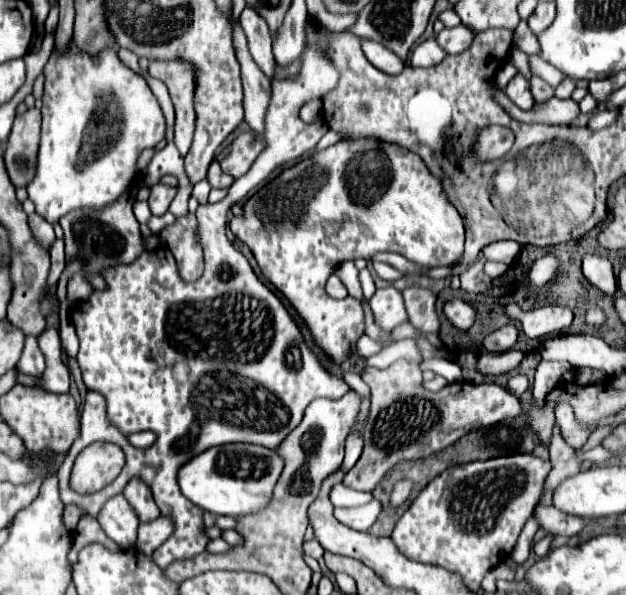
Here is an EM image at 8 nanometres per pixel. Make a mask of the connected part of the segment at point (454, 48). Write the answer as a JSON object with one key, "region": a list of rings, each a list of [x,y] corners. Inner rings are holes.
{"region":[[[457,25],[453,29],[443,29],[437,35],[437,43],[447,51],[447,53],[463,53],[465,49],[471,47],[475,39],[475,31],[469,29],[467,25]]]}

